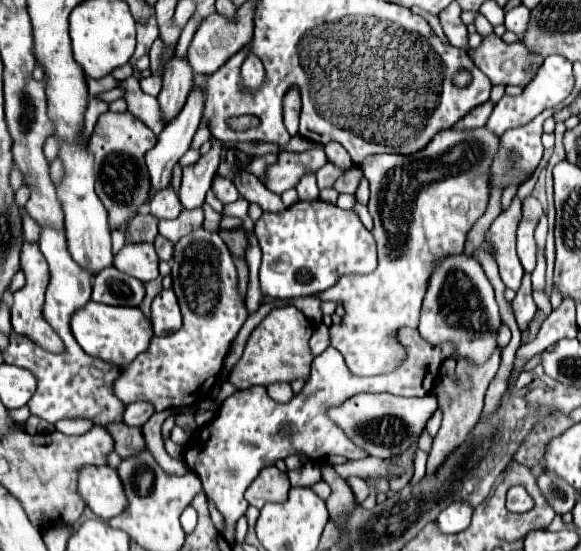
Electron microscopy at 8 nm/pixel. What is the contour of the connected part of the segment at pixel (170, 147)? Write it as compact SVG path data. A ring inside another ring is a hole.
M191 90L189 98L187 98L187 104L183 106L181 114L161 130L161 134L157 136L155 148L151 148L151 150L145 154L145 164L147 164L147 170L149 170L149 182L151 182L151 196L153 196L155 192L159 192L159 190L163 190L163 188L169 186L171 174L173 174L173 166L177 164L177 160L179 160L179 158L189 150L189 146L191 146L191 140L193 140L193 136L195 136L195 132L197 132L197 128L199 128L199 124L201 124L201 112L203 112L203 98L201 98L201 96L203 96L201 92L197 92L197 90L193 92L193 90Z

